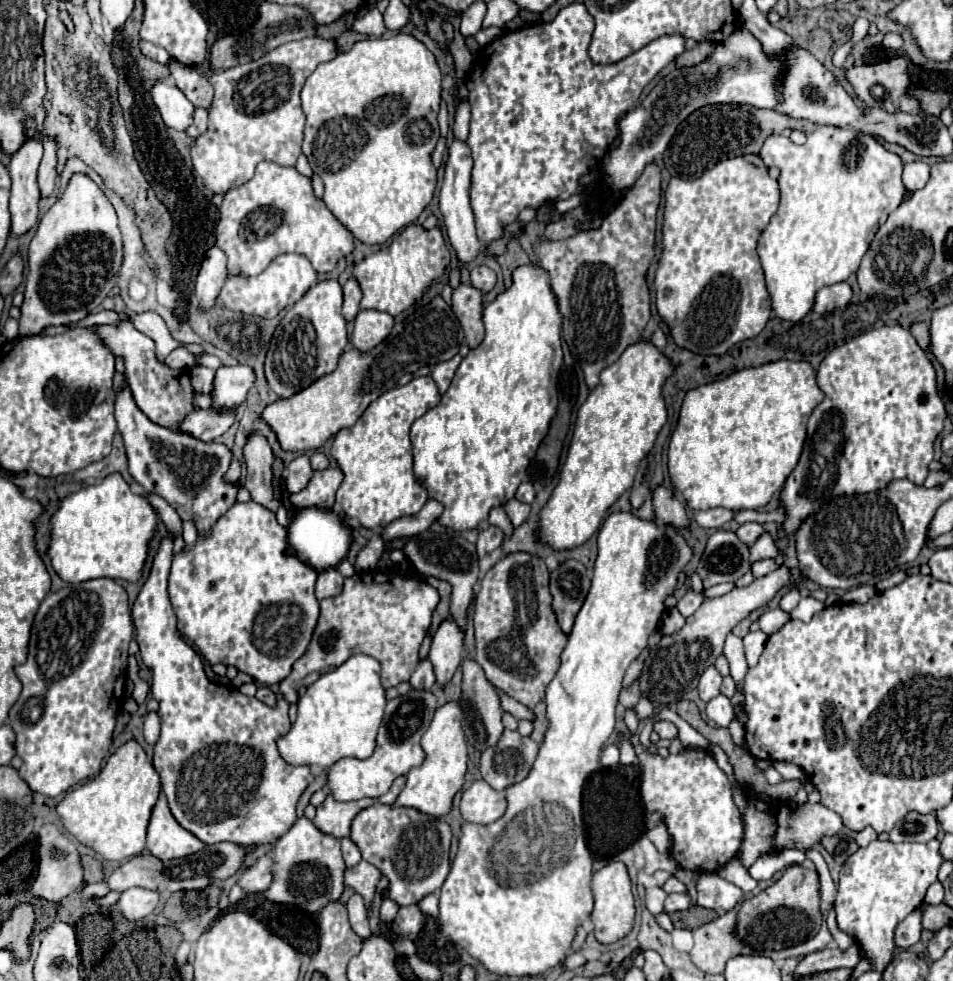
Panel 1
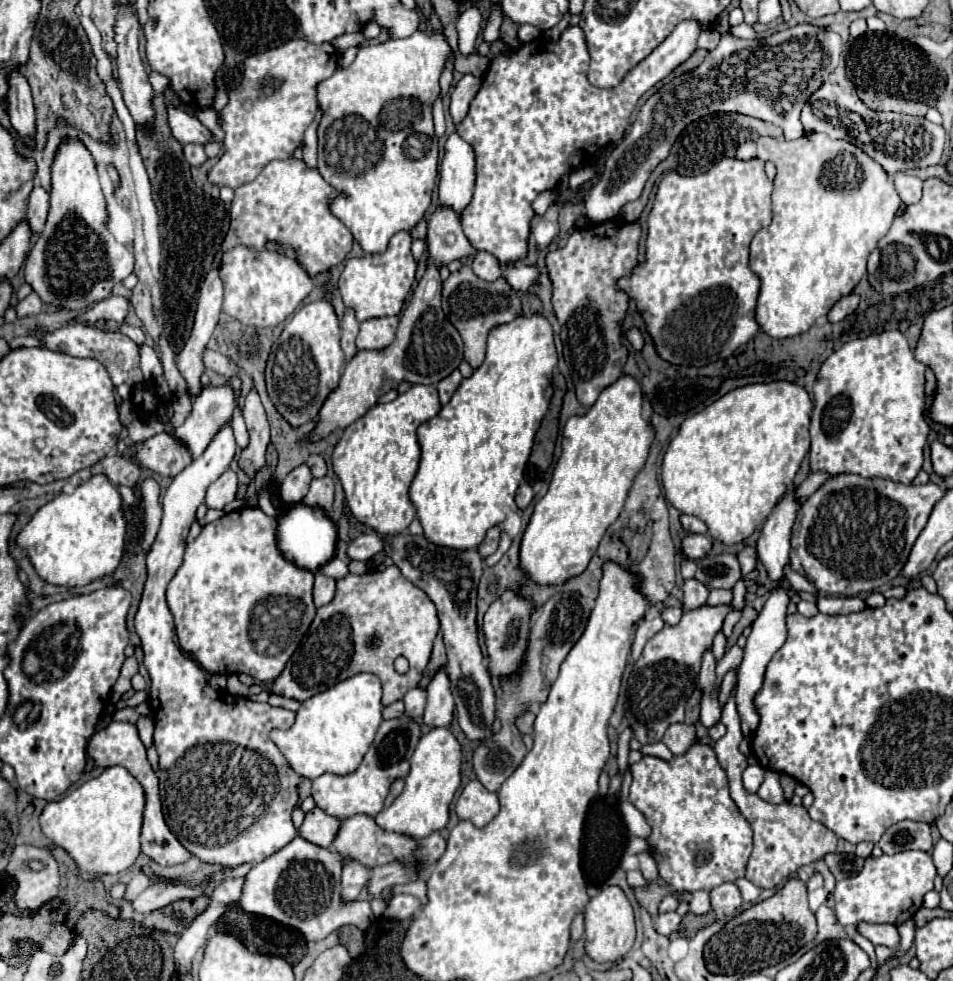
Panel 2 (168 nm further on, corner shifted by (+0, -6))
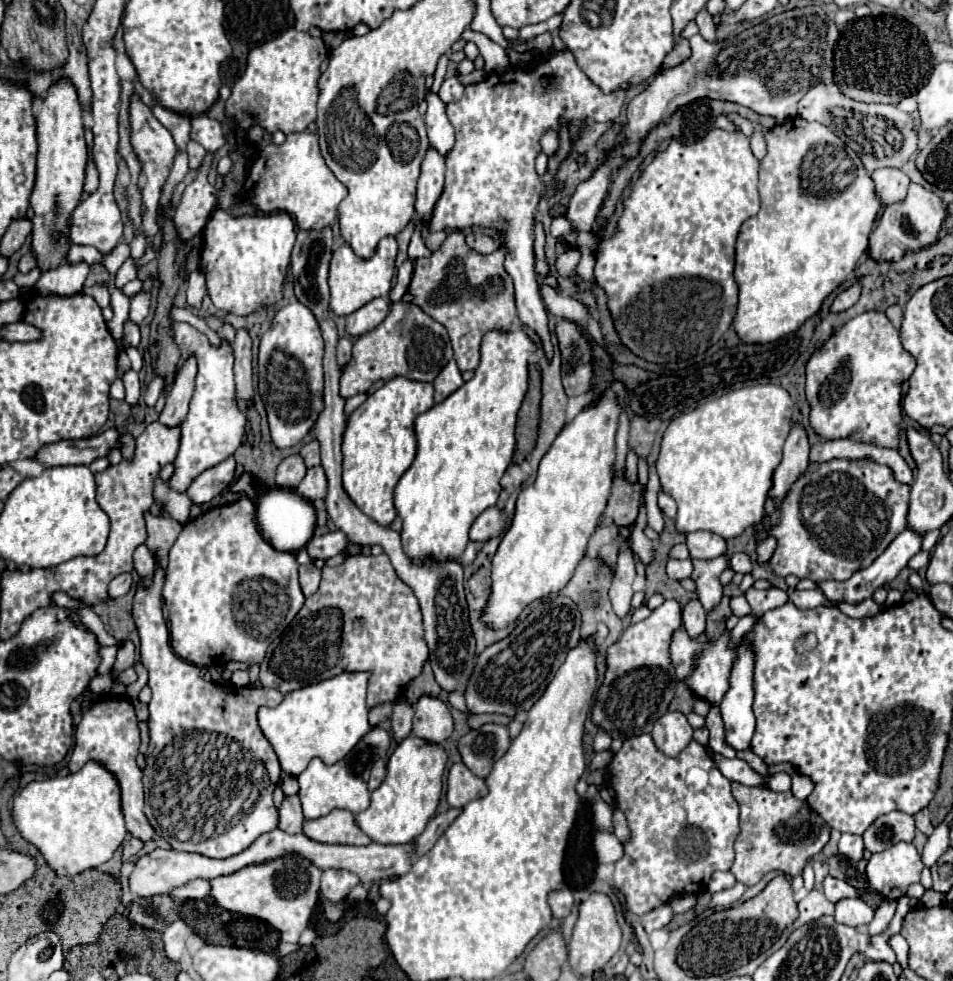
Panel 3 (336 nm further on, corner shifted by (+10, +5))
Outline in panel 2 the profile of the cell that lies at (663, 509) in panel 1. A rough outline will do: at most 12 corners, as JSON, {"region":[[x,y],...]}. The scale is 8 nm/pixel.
{"region":[[686,534],[682,554],[690,560],[706,556],[710,536]]}

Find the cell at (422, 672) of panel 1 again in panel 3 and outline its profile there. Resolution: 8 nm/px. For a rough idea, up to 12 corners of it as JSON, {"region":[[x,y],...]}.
{"region":[[394,703],[392,739],[404,741],[412,733],[414,709]]}

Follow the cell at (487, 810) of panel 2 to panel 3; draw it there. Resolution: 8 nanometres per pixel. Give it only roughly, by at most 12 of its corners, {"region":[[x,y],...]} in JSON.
{"region":[[464,763],[448,771],[448,803],[464,807],[486,783]]}

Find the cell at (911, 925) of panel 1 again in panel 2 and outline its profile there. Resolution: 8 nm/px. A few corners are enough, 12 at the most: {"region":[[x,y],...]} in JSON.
{"region":[[892,924],[856,926],[872,944],[898,948],[900,932]]}

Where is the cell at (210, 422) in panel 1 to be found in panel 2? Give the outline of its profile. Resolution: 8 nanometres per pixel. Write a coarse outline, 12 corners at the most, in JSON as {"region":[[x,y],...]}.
{"region":[[170,432],[130,444],[140,466],[170,478],[192,462]]}

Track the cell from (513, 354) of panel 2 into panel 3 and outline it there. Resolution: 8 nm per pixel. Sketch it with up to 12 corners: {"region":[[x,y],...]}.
{"region":[[490,331],[416,419],[406,555],[458,561],[496,505],[536,345]]}

